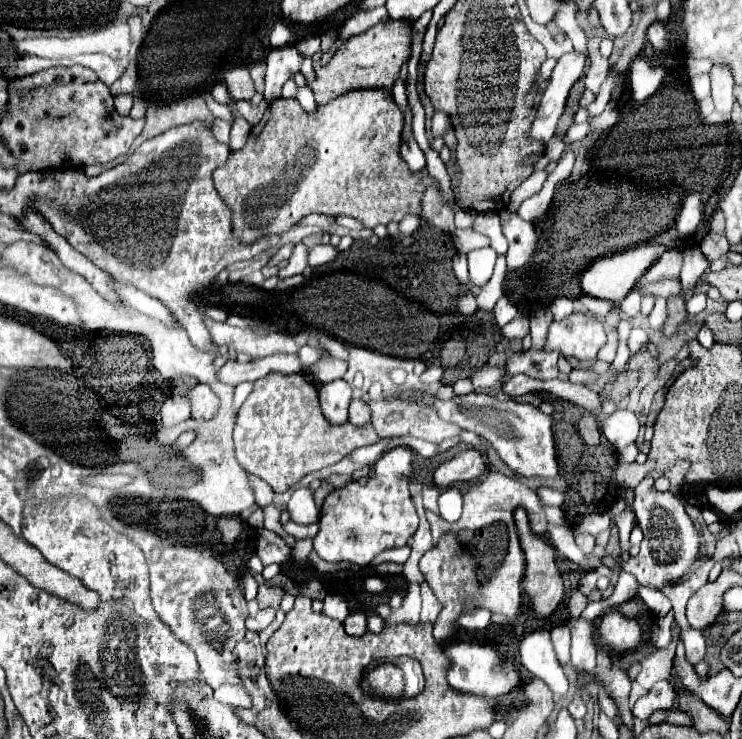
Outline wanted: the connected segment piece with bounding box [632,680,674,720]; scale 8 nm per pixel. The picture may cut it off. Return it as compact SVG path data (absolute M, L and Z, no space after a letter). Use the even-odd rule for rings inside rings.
M666 680L656 682L648 694L644 694L642 698L638 698L638 702L632 708L632 714L640 720L650 718L656 710L668 710L672 706L674 700L674 686Z

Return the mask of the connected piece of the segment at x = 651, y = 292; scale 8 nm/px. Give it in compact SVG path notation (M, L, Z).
M666 278L660 282L652 282L640 288L642 296L662 296L662 298L670 298L670 296L682 296L682 282L680 278Z

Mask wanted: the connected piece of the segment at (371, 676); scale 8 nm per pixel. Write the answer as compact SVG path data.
M383 663L366 674L364 682L370 690L386 698L400 698L406 690L406 679L394 664Z

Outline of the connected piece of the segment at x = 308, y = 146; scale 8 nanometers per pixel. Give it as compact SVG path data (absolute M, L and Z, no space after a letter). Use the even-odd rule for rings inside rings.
M362 88L362 90L352 90L348 94L342 94L338 96L336 100L330 100L328 104L322 104L318 106L316 112L306 112L302 110L302 106L298 104L298 100L294 98L278 98L274 102L270 102L268 110L264 112L262 120L250 130L250 136L248 136L248 142L242 150L238 152L230 152L228 160L224 166L216 168L214 170L214 186L218 190L218 194L222 196L222 200L234 208L234 232L236 232L236 238L240 238L242 242L250 244L254 240L258 240L260 236L266 236L266 234L282 234L286 230L290 230L294 224L298 224L304 216L316 212L316 214L326 214L326 216L338 216L338 214L344 214L344 216L350 216L350 218L356 218L362 222L364 228L374 228L378 224L384 224L388 226L390 222L400 222L406 214L414 214L414 216L420 216L422 212L422 196L426 192L428 186L432 186L436 182L436 178L432 178L428 174L428 170L420 170L420 172L412 172L408 168L408 164L404 164L398 156L398 146L400 146L400 128L402 128L402 122L404 122L404 116L402 116L402 110L398 108L398 104L394 102L394 96L392 92L384 90L384 88Z

